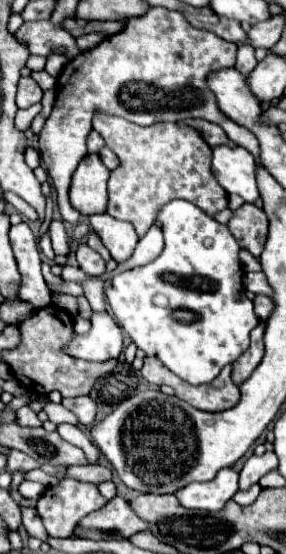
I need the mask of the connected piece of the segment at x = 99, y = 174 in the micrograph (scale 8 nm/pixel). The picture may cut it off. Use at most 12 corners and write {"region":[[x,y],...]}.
{"region":[[98,154],[76,168],[70,204],[78,214],[104,214],[108,168]]}

